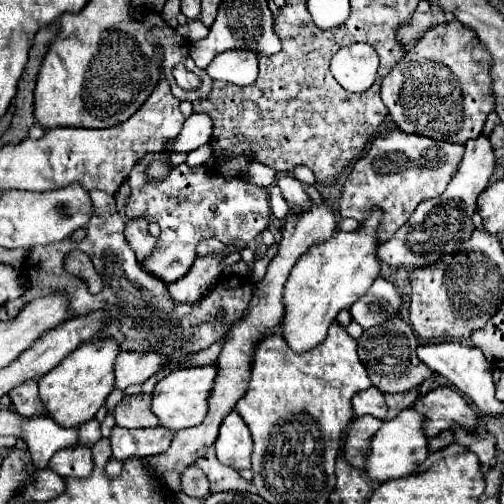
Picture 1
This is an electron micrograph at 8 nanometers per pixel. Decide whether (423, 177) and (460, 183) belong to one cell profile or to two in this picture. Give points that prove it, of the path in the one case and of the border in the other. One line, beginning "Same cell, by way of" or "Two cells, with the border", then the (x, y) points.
Two cells, with the border (401, 227), (407, 224), (409, 217), (424, 200), (440, 197), (445, 192), (451, 177), (456, 173), (458, 164), (463, 158), (464, 144)

